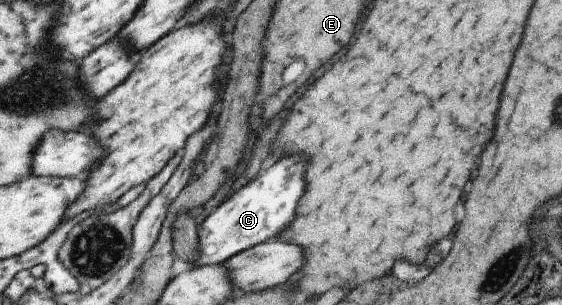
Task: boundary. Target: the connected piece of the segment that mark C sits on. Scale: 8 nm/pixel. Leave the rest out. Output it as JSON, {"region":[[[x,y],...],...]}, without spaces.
{"region":[[[285,157],[263,177],[241,189],[233,201],[225,201],[208,215],[199,231],[198,258],[193,268],[222,264],[234,255],[277,237],[297,215],[297,205],[305,193],[305,157]]]}

